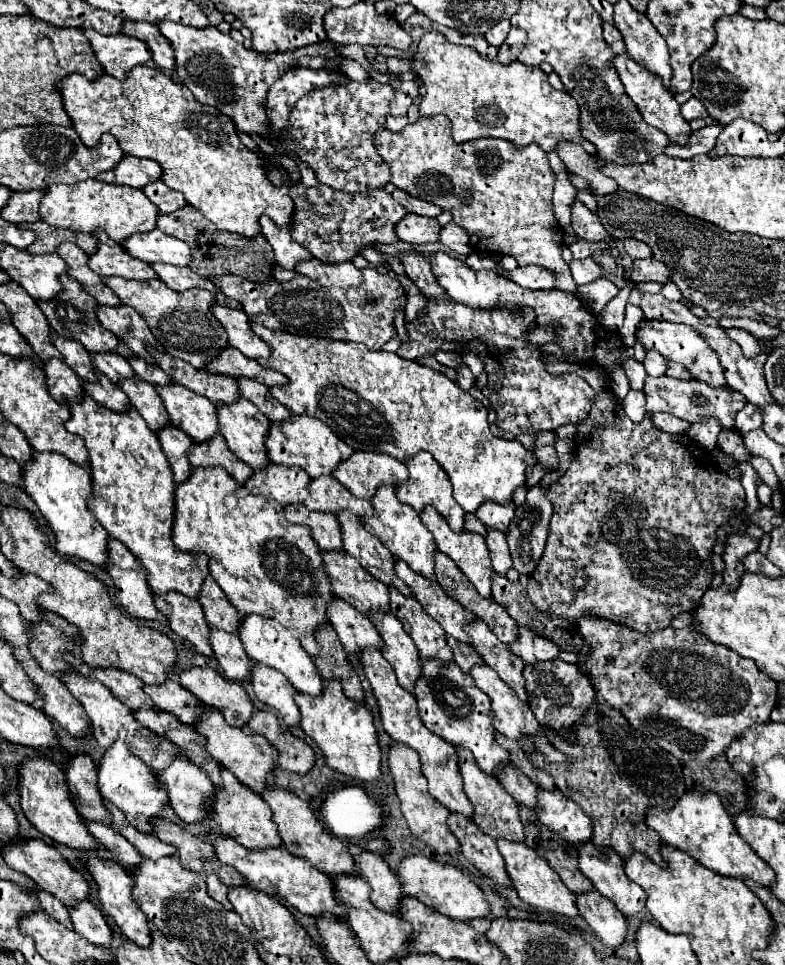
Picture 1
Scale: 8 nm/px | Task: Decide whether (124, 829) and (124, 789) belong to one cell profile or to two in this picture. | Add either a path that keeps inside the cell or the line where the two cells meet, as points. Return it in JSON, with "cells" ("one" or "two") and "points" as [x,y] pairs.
{"cells":"two","points":[[103,799],[109,800],[114,806],[117,806],[124,813],[125,819],[131,827],[137,828],[140,832],[145,832],[146,834],[151,833]]}

